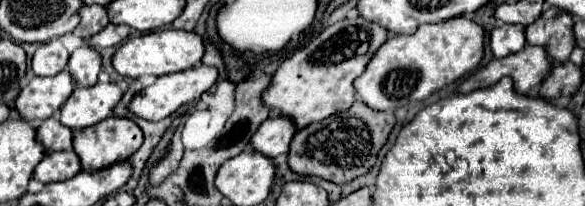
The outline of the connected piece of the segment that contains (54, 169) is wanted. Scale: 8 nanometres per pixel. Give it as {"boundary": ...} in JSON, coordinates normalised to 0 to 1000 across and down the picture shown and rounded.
{"boundary":[[[97,733],[84,743],[56,840],[56,869],[70,888],[91,888],[91,879],[115,879],[128,859],[138,830],[138,772],[128,733]]]}

